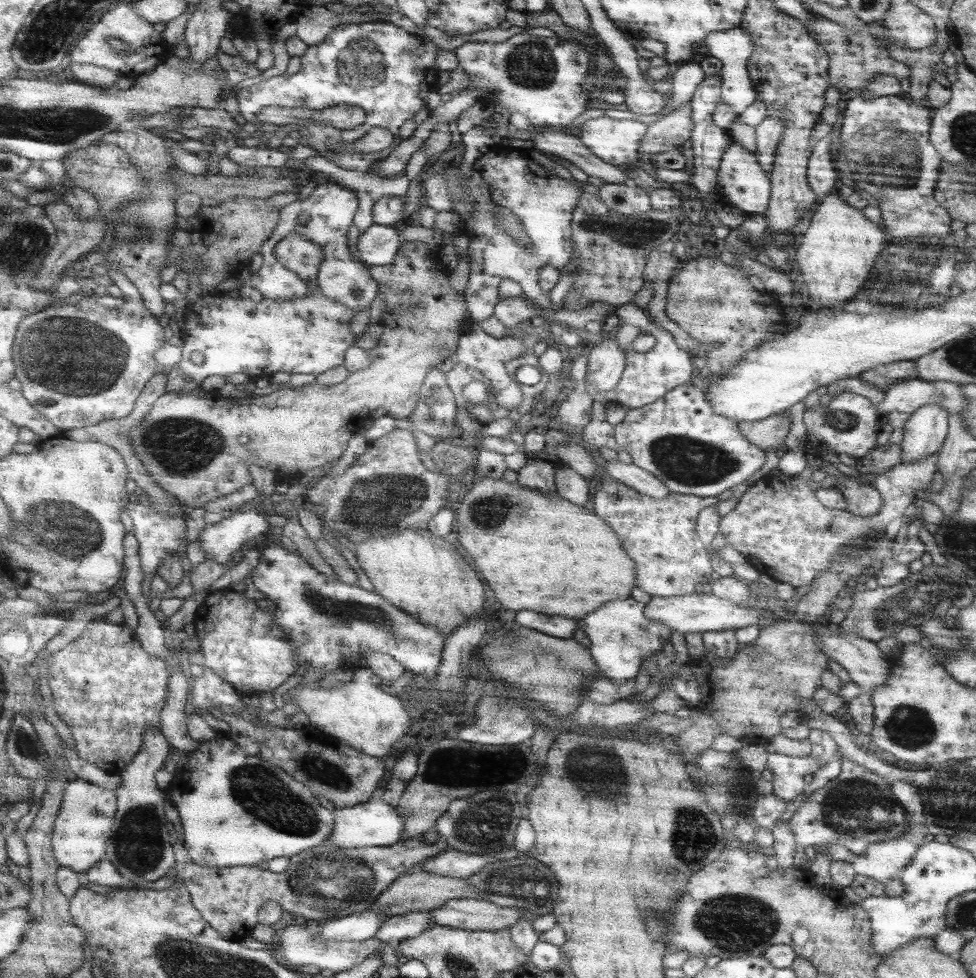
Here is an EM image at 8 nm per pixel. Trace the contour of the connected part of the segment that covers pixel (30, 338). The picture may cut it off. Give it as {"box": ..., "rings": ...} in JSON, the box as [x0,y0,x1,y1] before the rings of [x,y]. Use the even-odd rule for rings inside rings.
{"box":[13,282,167,432],"rings":[[[131,282],[127,302],[117,308],[107,308],[93,300],[81,300],[77,304],[53,304],[39,314],[27,316],[19,326],[13,352],[17,362],[15,378],[23,384],[21,392],[31,406],[49,418],[49,422],[53,422],[61,432],[95,426],[103,420],[127,420],[145,386],[161,370],[155,356],[167,344],[165,340],[165,320],[157,318],[147,308],[141,290]]]}

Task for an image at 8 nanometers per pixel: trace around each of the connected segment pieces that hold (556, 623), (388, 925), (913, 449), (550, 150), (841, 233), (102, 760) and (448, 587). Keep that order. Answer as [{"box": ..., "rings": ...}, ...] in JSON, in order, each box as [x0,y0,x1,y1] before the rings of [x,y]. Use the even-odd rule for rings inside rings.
[{"box":[517,610,577,638],"rings":[[[531,610],[519,612],[517,614],[517,624],[523,626],[523,628],[545,632],[545,634],[555,636],[555,638],[573,638],[575,636],[575,630],[577,630],[575,620],[561,618],[561,616],[537,614],[537,612],[531,612]]]},{"box":[377,912,431,948],"rings":[[[411,912],[403,916],[393,916],[381,926],[381,930],[377,932],[377,940],[393,948],[399,948],[399,944],[403,944],[405,940],[411,940],[411,938],[421,936],[423,932],[429,932],[429,928],[431,928],[429,914]]]},{"box":[899,406,949,464],"rings":[[[921,406],[921,410],[913,412],[903,426],[899,464],[915,464],[917,460],[925,460],[933,454],[939,454],[947,432],[949,432],[949,414],[937,406]]]},{"box":[527,126,627,184],"rings":[[[535,126],[535,136],[527,136],[531,140],[535,140],[537,144],[537,150],[545,152],[547,156],[559,156],[559,158],[565,158],[569,162],[573,162],[577,168],[585,170],[589,176],[593,178],[603,178],[607,184],[623,184],[627,178],[623,174],[621,168],[605,162],[603,158],[599,158],[597,154],[593,154],[593,150],[587,148],[585,140],[581,136],[573,136],[573,134],[565,134],[565,132],[551,132],[551,130],[537,130],[539,126]]]},{"box":[793,192,887,308],"rings":[[[829,192],[817,208],[809,212],[809,218],[799,234],[799,242],[795,244],[797,252],[793,264],[805,280],[809,304],[817,302],[823,308],[833,308],[851,302],[855,292],[861,288],[873,258],[885,250],[883,246],[887,246],[883,226],[869,222],[861,210],[849,208],[839,192]]]},{"box":[47,618,175,776],"rings":[[[101,618],[101,620],[95,620],[87,626],[87,630],[83,632],[81,638],[73,640],[71,644],[67,644],[63,650],[51,654],[51,658],[47,660],[49,664],[49,674],[47,674],[47,680],[49,680],[49,688],[53,692],[53,708],[55,712],[59,714],[61,722],[65,722],[65,726],[69,728],[73,740],[75,740],[75,750],[81,754],[83,760],[103,768],[109,776],[121,776],[129,764],[133,764],[133,760],[137,758],[137,754],[141,752],[141,748],[145,746],[145,734],[149,730],[161,730],[161,712],[165,712],[165,706],[169,702],[169,678],[171,674],[175,672],[175,666],[169,658],[155,658],[151,656],[149,652],[145,652],[137,640],[137,630],[131,628],[131,626],[113,626],[113,620],[109,618]]]},{"box":[355,530,485,636],"rings":[[[405,530],[385,538],[371,538],[357,544],[355,554],[377,594],[425,624],[437,626],[447,636],[465,626],[485,606],[483,580],[459,554],[459,546],[433,536],[429,530]]]}]

